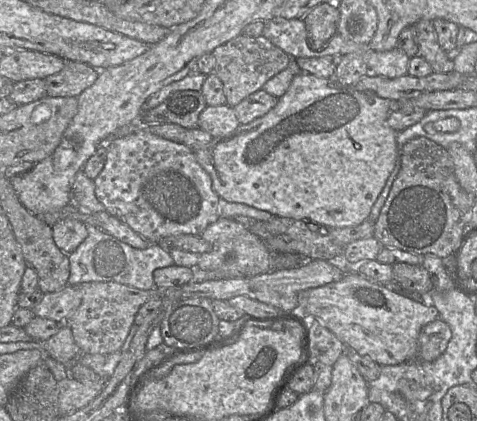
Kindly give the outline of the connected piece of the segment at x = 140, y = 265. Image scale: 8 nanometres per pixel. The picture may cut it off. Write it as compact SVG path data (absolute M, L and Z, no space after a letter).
M86 223L87 238L70 254L68 285L86 282L117 282L142 290L155 287L153 272L158 268L174 265L169 250L160 244L150 244L145 249L136 249L115 237Z

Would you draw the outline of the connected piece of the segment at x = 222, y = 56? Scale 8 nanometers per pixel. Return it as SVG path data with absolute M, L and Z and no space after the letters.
M241 34L216 47L212 54L215 59L213 73L221 80L226 103L231 107L261 90L269 79L289 67L291 59L291 56L263 35L249 37Z

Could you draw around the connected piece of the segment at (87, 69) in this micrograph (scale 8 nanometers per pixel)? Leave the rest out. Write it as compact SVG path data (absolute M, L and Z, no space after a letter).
M66 61L61 71L44 78L46 96L77 97L96 81L98 74L99 70L86 63Z

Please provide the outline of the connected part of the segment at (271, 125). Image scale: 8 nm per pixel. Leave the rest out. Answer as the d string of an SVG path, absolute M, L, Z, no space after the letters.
M301 71L295 74L288 90L278 99L276 106L267 114L248 124L240 124L234 132L227 136L213 138L207 146L196 150L195 155L198 163L210 175L214 191L220 198L228 202L246 204L256 209L267 211L277 217L305 220L311 225L317 225L324 229L357 226L369 217L373 204L396 165L398 157L396 137L398 132L388 125L387 118L391 112L398 110L399 107L396 100L381 98L369 90L357 90L355 85L352 84L343 85L335 77L321 78Z

